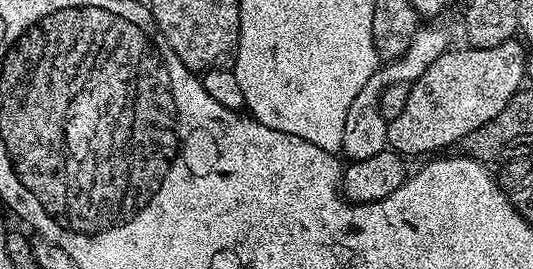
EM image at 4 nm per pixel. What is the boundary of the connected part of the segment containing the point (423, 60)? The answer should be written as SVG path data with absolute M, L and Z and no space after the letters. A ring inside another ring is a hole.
M424 25L416 31L409 49L402 57L389 60L378 67L371 75L370 80L362 87L350 110L346 115L346 125L342 129L342 145L340 151L345 160L351 161L362 157L374 157L374 153L385 150L388 147L388 122L382 117L380 109L381 93L392 84L411 84L416 81L442 55L449 50L447 31L436 25Z

